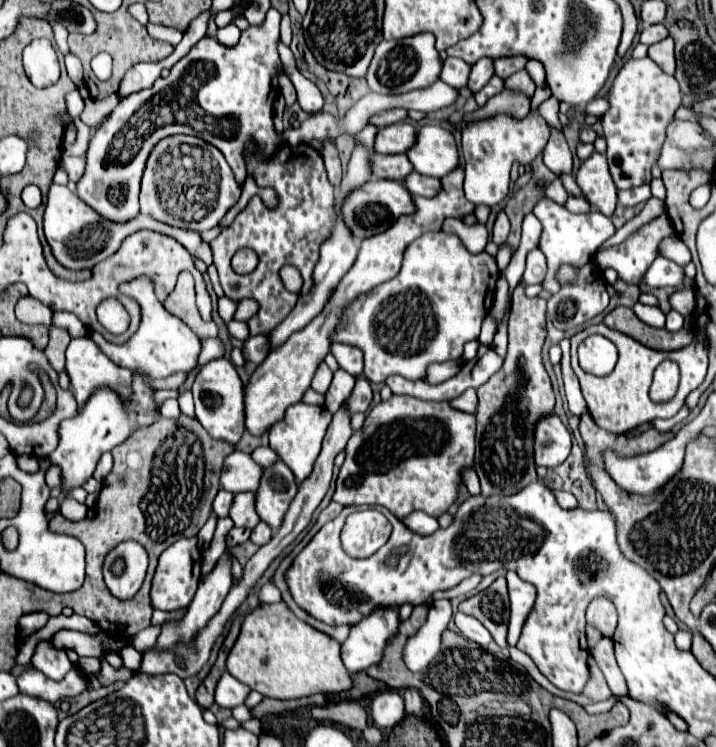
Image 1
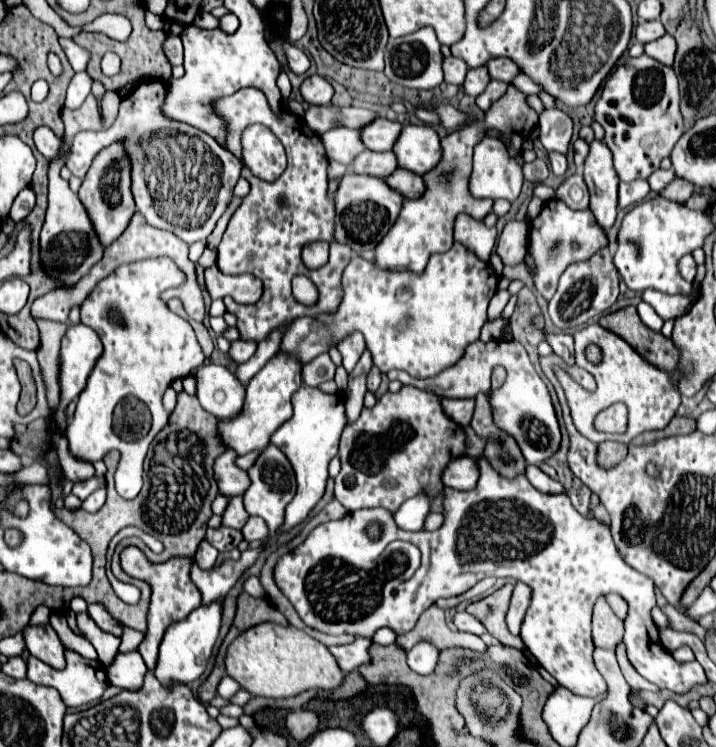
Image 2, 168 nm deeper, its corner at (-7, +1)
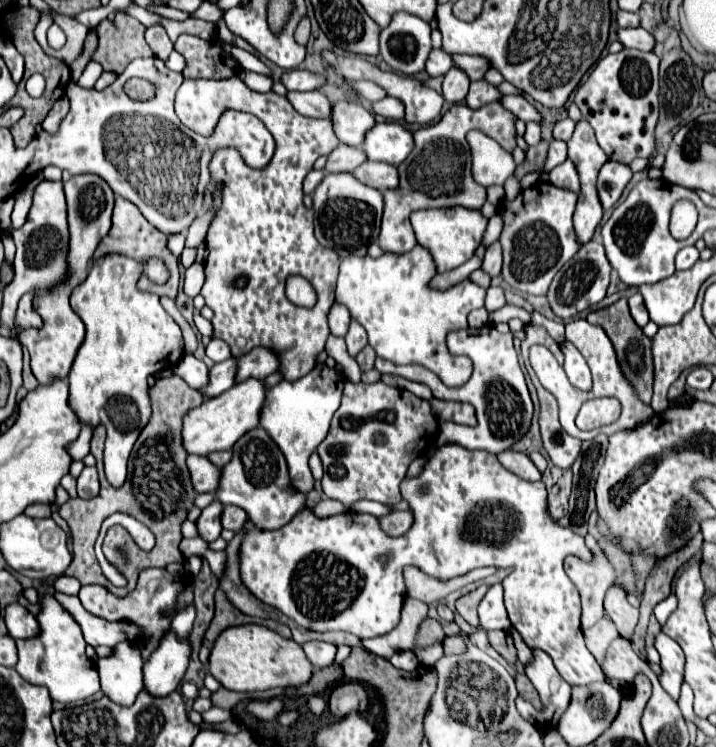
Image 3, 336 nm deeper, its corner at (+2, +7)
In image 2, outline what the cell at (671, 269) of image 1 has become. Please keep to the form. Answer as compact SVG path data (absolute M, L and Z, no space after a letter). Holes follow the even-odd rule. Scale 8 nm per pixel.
M686 254L684 258L680 258L678 270L680 270L680 274L682 274L682 278L684 278L686 282L692 282L694 276L696 276L696 262L692 260L692 256Z

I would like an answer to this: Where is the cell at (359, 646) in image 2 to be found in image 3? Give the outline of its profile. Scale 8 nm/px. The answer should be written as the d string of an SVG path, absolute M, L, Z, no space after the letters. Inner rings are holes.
M305 642L301 644L301 648L307 654L307 660L315 666L315 668L325 668L333 664L335 658L335 646L327 644L327 642Z

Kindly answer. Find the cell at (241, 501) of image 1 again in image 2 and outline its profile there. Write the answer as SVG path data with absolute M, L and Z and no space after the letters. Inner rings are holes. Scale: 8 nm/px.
M234 496L230 498L230 504L222 516L222 524L228 526L228 528L242 528L246 522L248 522L248 512L244 510L244 502L242 502L242 496Z

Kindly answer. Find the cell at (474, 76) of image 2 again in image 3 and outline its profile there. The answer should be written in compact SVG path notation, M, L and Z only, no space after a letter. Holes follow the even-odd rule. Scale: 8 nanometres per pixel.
M451 68L445 78L443 78L443 98L451 104L457 104L457 102L463 102L465 96L467 96L467 90L469 90L469 84L467 82L467 76L463 76L463 72L459 72L459 68Z

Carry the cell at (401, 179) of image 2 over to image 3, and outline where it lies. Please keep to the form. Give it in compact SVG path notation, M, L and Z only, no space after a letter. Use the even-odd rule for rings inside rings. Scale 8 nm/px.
M363 162L361 166L357 166L357 168L353 170L353 176L355 176L359 182L363 182L363 184L379 190L379 192L389 190L389 188L397 188L397 184L399 184L397 168L391 166L391 164Z

